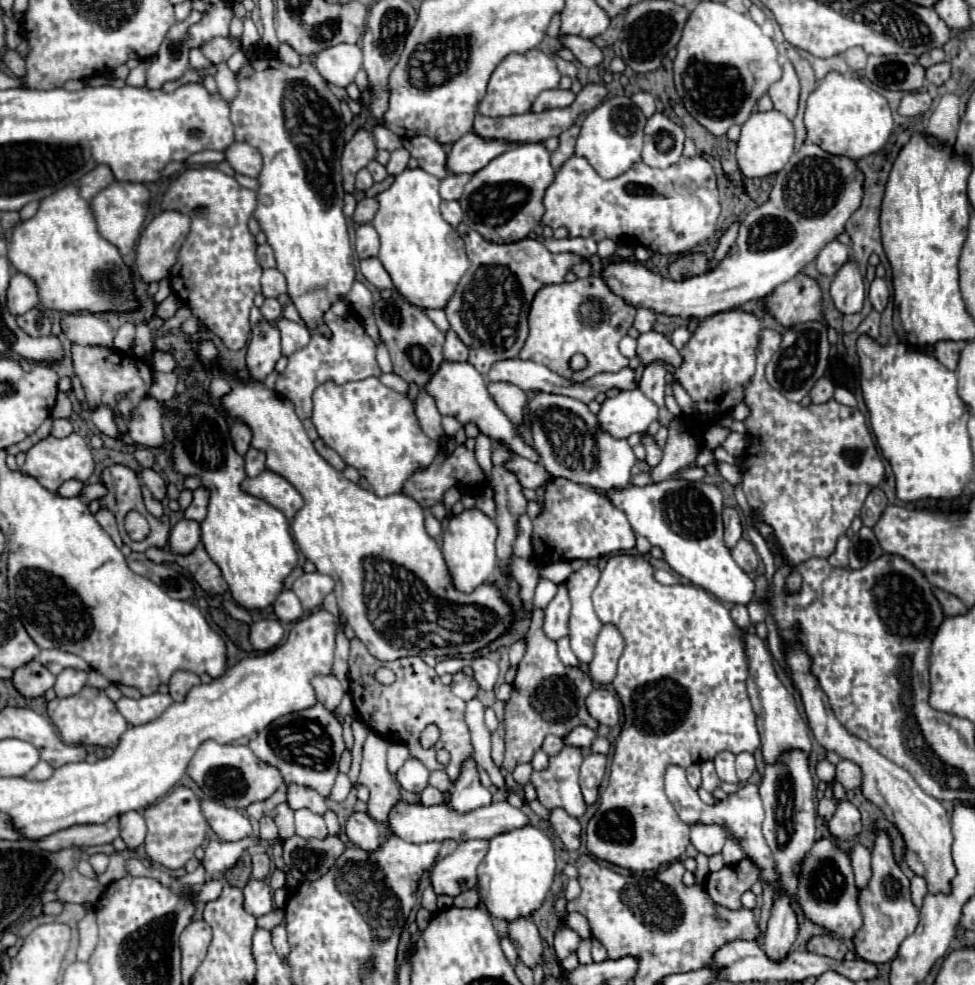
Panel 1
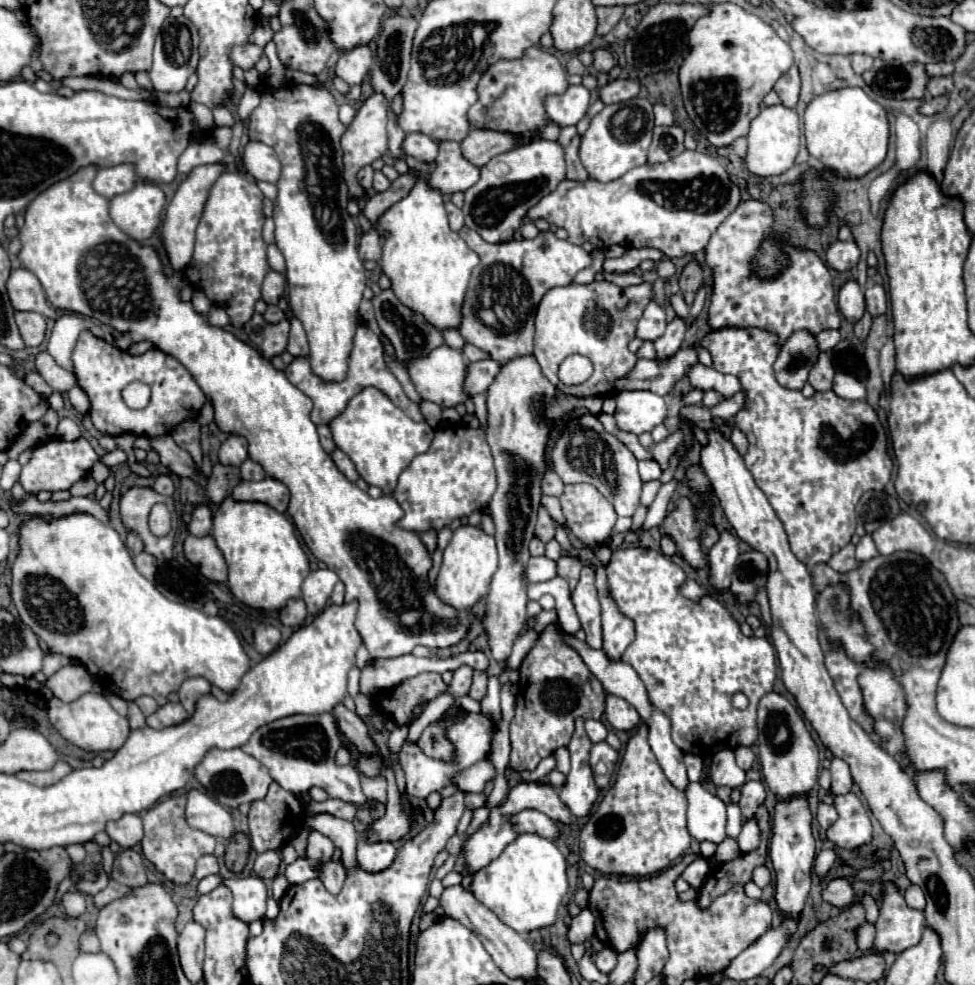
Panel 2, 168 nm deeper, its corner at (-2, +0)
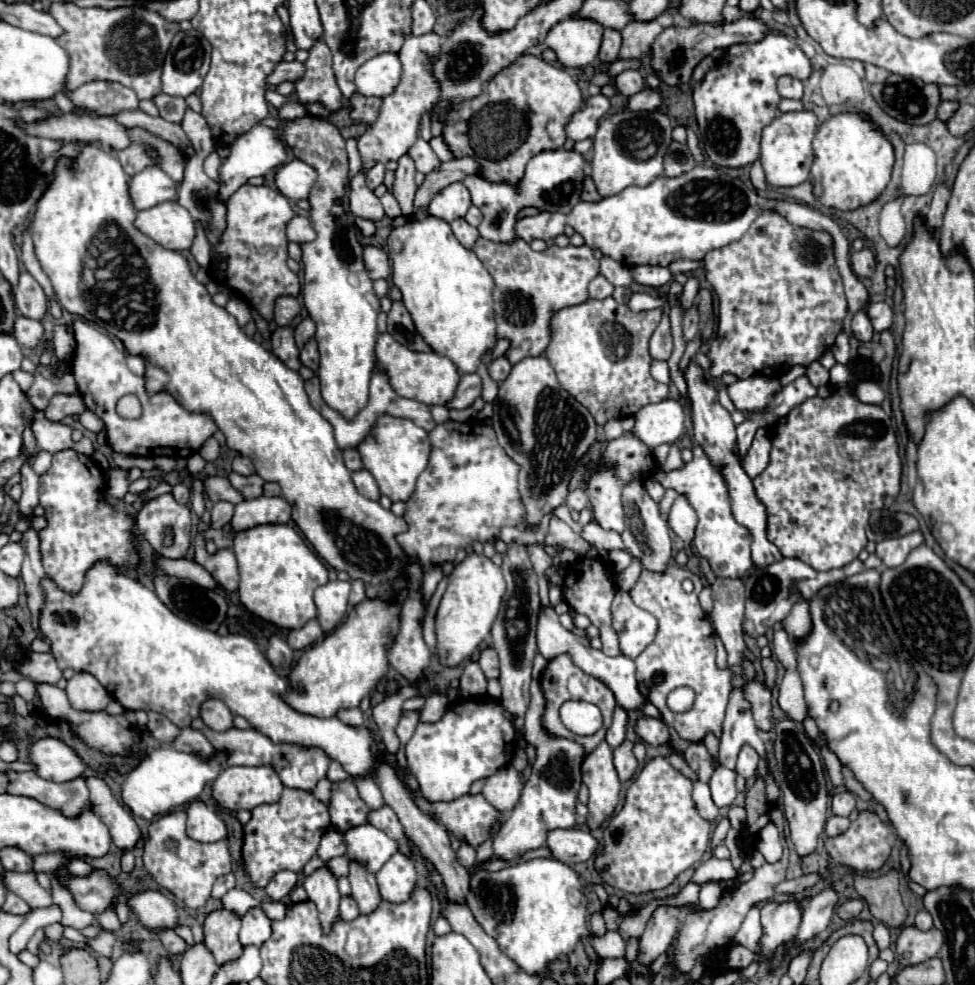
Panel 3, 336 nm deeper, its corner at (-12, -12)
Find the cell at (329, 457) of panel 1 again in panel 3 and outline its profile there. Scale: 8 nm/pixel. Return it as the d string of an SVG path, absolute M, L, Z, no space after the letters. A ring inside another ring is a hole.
M358 470L352 474L352 478L362 496L366 496L368 500L380 500L380 488L368 470Z

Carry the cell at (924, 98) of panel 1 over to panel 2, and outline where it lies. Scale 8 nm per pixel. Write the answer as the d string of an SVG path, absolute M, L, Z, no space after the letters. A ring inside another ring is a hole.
M936 96L936 98L930 98L930 100L924 100L922 106L920 106L920 114L924 116L932 116L932 114L938 114L946 108L946 96Z

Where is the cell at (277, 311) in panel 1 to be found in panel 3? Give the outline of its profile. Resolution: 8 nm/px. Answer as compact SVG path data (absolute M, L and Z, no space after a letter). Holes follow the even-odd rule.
M290 326L276 328L272 334L272 352L292 370L298 370L302 366L298 358L298 348L294 344L294 330Z

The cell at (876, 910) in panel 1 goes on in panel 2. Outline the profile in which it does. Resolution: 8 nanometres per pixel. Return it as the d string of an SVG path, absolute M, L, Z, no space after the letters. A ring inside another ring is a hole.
M882 882L882 904L876 920L876 938L872 950L900 954L920 942L924 928L924 914L908 908L896 882Z

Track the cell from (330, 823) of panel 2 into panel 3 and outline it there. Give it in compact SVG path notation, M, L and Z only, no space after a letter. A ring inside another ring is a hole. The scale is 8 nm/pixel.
M350 862L348 880L352 884L352 896L354 896L360 912L362 914L374 912L374 908L378 908L378 904L382 902L382 896L378 892L378 884L376 884L374 874L370 874L358 862Z

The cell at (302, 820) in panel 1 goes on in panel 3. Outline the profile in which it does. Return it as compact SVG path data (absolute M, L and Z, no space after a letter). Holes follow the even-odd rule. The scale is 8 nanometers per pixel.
M326 866L316 870L312 876L304 880L304 890L308 892L308 898L316 904L318 914L320 914L320 924L322 932L330 934L334 920L338 920L338 884L336 878L328 872Z

